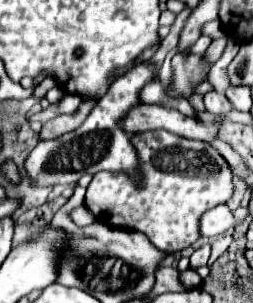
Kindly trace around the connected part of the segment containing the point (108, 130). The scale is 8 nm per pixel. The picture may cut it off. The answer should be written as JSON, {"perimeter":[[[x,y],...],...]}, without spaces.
{"perimeter":[[[141,63],[135,69],[131,69],[127,75],[119,77],[111,85],[111,89],[101,97],[97,107],[91,111],[91,115],[85,119],[85,123],[65,133],[59,139],[53,141],[41,141],[31,155],[25,161],[25,171],[29,179],[37,181],[39,185],[71,185],[75,187],[77,181],[85,173],[99,173],[99,171],[127,171],[137,173],[137,153],[135,147],[129,141],[129,135],[119,127],[119,121],[127,115],[127,111],[139,103],[139,91],[145,83],[157,79],[149,63]]]}

